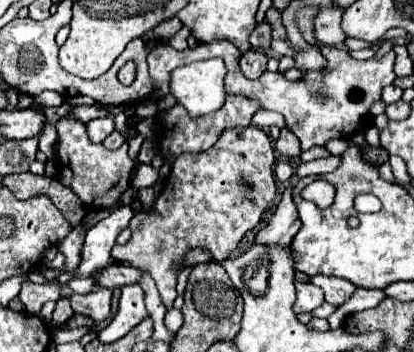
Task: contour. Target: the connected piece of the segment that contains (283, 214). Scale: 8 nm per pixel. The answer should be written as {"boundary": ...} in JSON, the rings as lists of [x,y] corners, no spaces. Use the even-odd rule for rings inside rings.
{"boundary":[[[287,187],[283,191],[281,203],[275,207],[275,213],[271,217],[271,221],[267,223],[267,227],[263,227],[257,233],[257,243],[279,243],[279,245],[289,245],[291,239],[295,237],[295,233],[301,227],[299,215],[297,215],[297,207],[291,199],[291,191],[293,187]]]}

